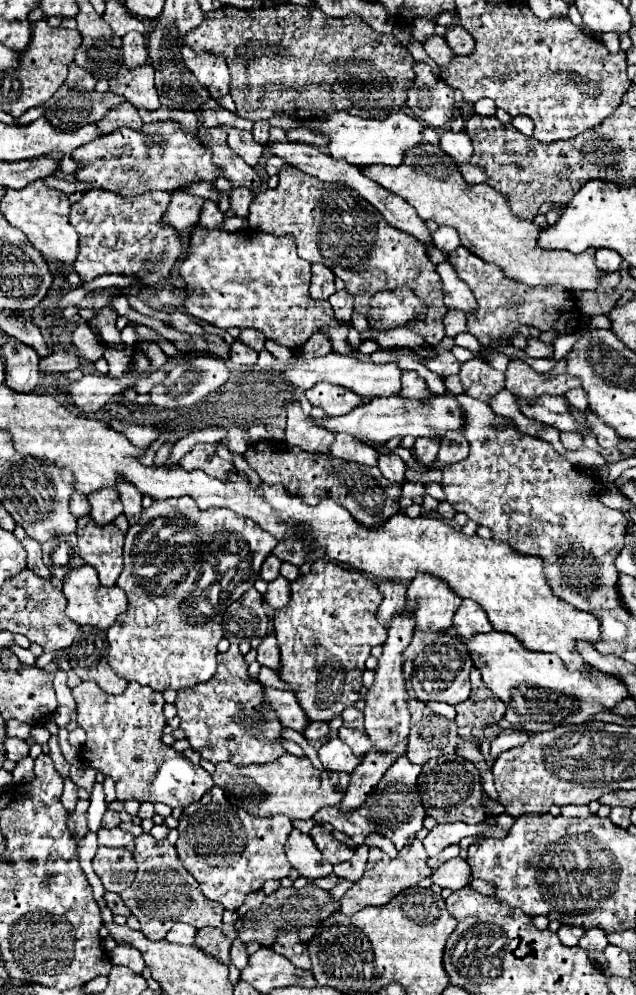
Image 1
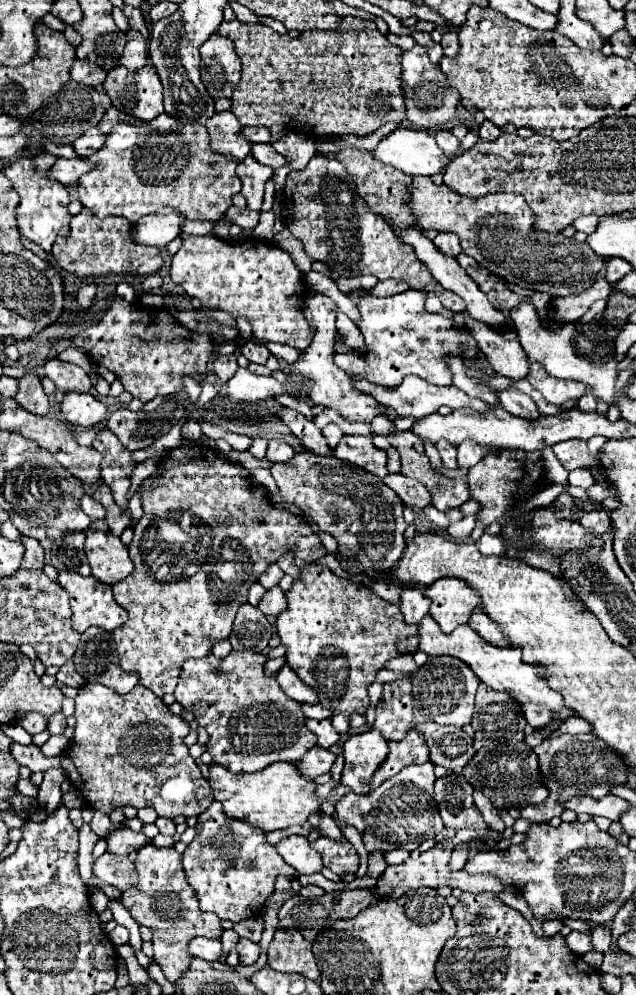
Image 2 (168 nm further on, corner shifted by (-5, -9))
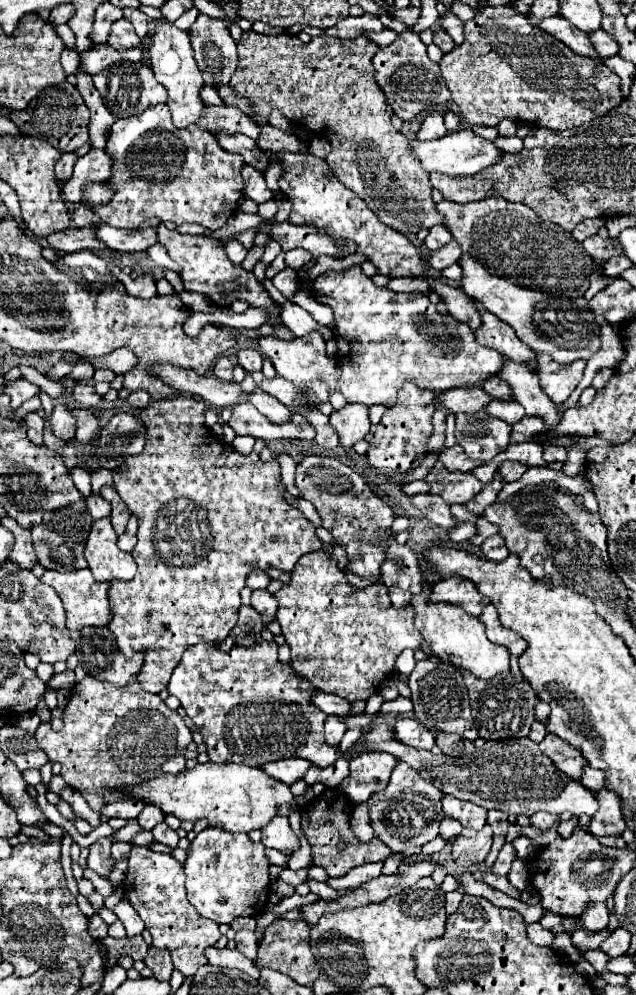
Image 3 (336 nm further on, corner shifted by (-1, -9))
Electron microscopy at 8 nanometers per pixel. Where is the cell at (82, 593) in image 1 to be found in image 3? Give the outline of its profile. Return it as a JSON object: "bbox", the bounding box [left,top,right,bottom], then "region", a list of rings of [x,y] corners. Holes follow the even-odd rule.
{"bbox":[41,569,111,631],"region":[[[81,569],[81,571],[73,571],[73,573],[45,571],[41,581],[51,585],[57,591],[57,595],[61,597],[65,611],[67,611],[67,629],[79,631],[87,625],[93,625],[93,627],[109,625],[109,619],[111,619],[111,605],[109,605],[109,597],[107,597],[109,583],[97,583],[89,569]]]}

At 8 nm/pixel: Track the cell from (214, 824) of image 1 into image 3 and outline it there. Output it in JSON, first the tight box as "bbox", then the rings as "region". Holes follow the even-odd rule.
{"bbox":[185,825,269,925],"region":[[[217,825],[203,829],[191,841],[185,859],[185,889],[191,905],[215,923],[231,925],[237,917],[257,917],[269,899],[269,861],[263,843],[253,843],[247,833],[231,833]]]}

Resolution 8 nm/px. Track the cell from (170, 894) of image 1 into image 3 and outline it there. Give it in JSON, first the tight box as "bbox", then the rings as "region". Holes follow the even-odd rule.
{"bbox":[123,847,221,977],"region":[[[133,847],[129,855],[129,871],[123,881],[123,891],[131,907],[139,913],[145,927],[153,935],[153,947],[157,951],[169,951],[173,969],[185,977],[195,975],[199,965],[205,965],[203,951],[213,947],[221,933],[219,925],[201,917],[187,901],[183,865],[167,853],[155,853],[147,847]]]}

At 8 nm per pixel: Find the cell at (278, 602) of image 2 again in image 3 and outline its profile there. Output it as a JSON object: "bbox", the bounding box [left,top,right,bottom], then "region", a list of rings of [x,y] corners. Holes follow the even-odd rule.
{"bbox":[251,589,279,617],"region":[[[261,589],[261,591],[253,591],[251,595],[251,607],[261,613],[263,617],[275,617],[277,613],[277,607],[279,607],[279,601],[273,593],[269,593],[267,589]]]}

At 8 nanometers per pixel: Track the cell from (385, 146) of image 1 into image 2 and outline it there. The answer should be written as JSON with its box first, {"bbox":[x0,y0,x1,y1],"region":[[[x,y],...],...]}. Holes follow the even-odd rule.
{"bbox":[373,127,479,177],"region":[[[399,127],[399,129],[393,131],[389,137],[381,139],[381,143],[375,147],[373,155],[375,155],[379,161],[383,161],[383,163],[387,163],[387,165],[393,165],[393,167],[397,167],[397,169],[401,169],[401,171],[405,171],[405,173],[409,173],[409,175],[427,175],[427,177],[431,177],[431,175],[435,175],[435,173],[445,171],[447,165],[449,165],[453,159],[461,157],[461,155],[463,155],[465,151],[469,151],[477,141],[479,141],[479,135],[477,135],[475,131],[469,131],[469,133],[461,139],[461,149],[457,149],[457,153],[455,153],[453,157],[445,157],[445,151],[437,145],[437,141],[435,141],[433,135],[429,135],[429,133],[425,133],[425,131],[415,131],[415,129]]]}

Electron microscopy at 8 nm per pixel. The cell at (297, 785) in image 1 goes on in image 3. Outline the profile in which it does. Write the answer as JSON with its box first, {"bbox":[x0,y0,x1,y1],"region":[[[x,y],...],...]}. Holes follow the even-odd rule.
{"bbox":[129,761,299,833],"region":[[[207,761],[205,765],[195,765],[193,769],[185,769],[185,773],[157,777],[139,787],[129,787],[135,797],[145,803],[157,805],[163,813],[171,813],[181,821],[197,821],[207,819],[209,825],[221,825],[233,833],[249,833],[253,829],[263,829],[273,817],[283,815],[289,817],[291,811],[299,811],[299,805],[289,791],[289,785],[269,777],[259,767],[247,765],[215,765]]]}

